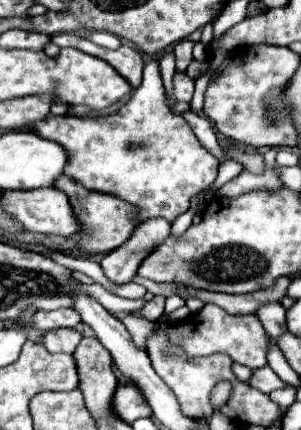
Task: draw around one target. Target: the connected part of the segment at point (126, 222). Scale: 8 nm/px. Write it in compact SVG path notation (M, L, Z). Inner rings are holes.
M63 175L63 179L57 181L57 189L65 191L69 195L69 201L73 203L73 209L77 211L77 217L81 219L81 223L85 223L85 227L89 227L87 233L81 233L81 241L79 241L81 253L97 255L97 253L109 253L109 251L113 251L115 247L123 245L131 237L133 229L139 223L137 221L139 209L135 205L125 203L119 197L113 197L109 193L85 189L79 181L75 181L71 177Z

